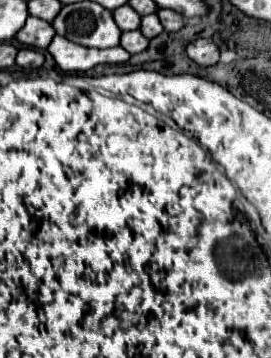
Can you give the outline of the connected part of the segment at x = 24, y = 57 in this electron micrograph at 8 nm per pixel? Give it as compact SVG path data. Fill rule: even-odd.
M20 49L16 55L16 65L24 69L38 69L44 63L44 55L34 49Z

